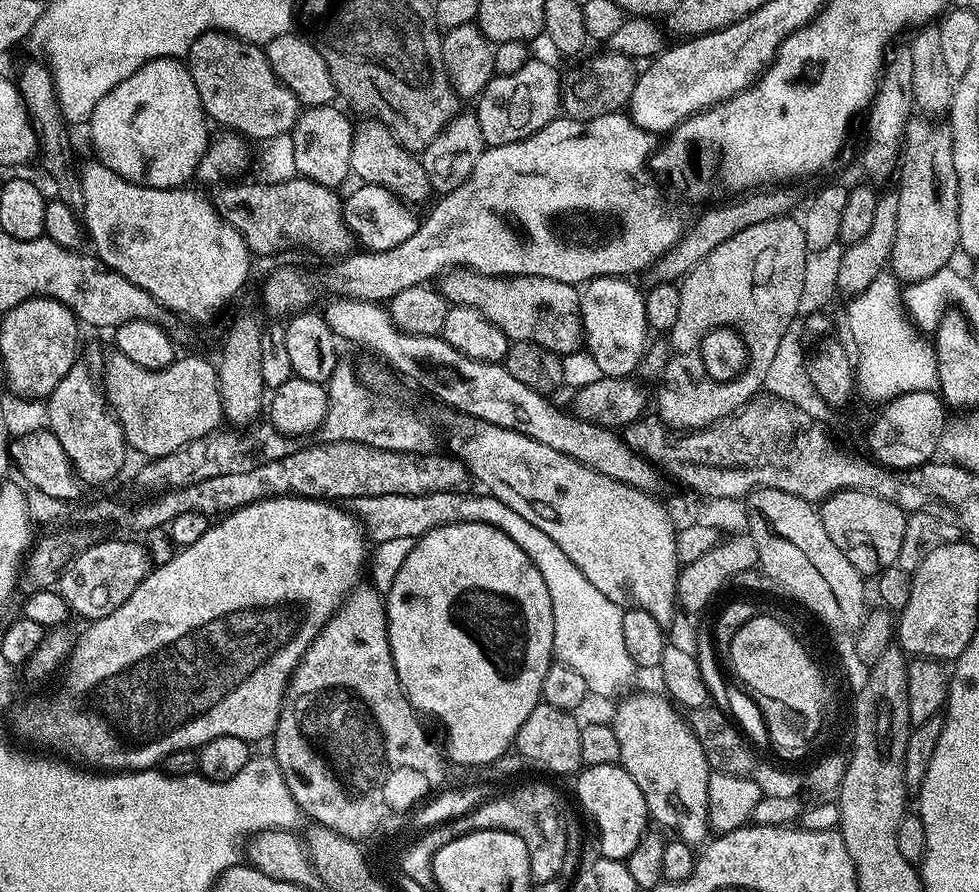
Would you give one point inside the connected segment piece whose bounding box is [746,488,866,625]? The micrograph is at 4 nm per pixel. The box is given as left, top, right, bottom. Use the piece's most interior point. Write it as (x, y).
(799, 519)

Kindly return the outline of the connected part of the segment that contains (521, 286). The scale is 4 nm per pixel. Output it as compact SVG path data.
M454 270L443 277L442 293L449 305L470 306L478 310L498 330L508 335L509 341L525 340L538 346L546 346L546 350L561 354L577 351L582 344L582 317L580 315L580 292L577 285L566 282L554 282L554 278L538 278L537 276L483 276L477 272Z

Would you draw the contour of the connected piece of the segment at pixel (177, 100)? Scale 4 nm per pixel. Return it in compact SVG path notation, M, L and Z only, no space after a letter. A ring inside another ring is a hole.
M161 58L146 62L137 72L130 74L130 78L126 78L126 82L118 82L118 86L114 86L114 90L110 90L110 94L106 94L94 106L90 117L91 124L92 144L96 147L97 154L100 155L97 156L99 163L105 164L110 170L117 172L124 180L128 180L132 184L141 184L147 188L179 188L187 185L189 183L187 180L199 170L200 163L205 163L210 147L210 135L208 136L210 121L204 114L202 98L198 98L198 90L194 86L194 78L188 72L187 63L176 58Z

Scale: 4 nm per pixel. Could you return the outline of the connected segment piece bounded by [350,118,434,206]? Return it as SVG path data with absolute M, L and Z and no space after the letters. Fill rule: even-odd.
M368 118L357 123L352 133L352 146L350 150L350 164L352 176L360 184L373 184L389 192L396 200L405 205L429 203L428 195L433 195L430 178L423 168L421 157L415 152L408 152L394 138L392 131L386 126Z

